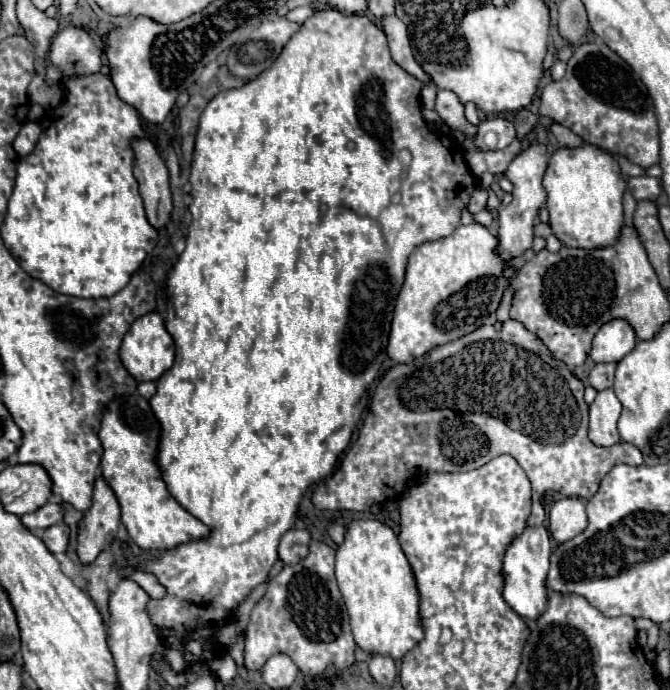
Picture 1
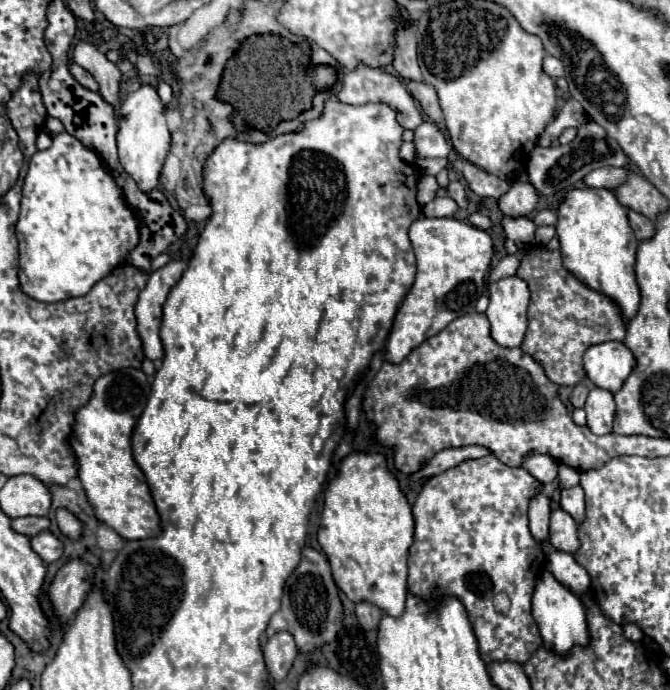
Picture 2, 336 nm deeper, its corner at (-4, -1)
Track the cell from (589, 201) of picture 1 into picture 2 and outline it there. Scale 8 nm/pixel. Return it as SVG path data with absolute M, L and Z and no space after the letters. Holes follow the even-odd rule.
M571 189L565 193L557 209L557 237L561 241L563 265L583 283L603 291L619 307L625 319L631 319L639 309L639 287L635 281L637 239L627 219L627 209L609 189Z

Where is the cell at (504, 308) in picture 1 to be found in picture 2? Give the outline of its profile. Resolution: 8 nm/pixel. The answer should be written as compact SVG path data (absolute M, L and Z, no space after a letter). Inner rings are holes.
M511 275L489 287L487 319L491 323L491 337L503 347L519 347L527 331L529 285L525 279Z

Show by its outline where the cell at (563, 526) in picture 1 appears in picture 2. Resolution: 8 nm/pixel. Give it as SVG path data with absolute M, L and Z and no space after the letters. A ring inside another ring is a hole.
M555 509L551 513L551 525L549 525L549 543L565 553L575 553L579 549L579 537L577 537L577 523L575 519L565 513L563 509Z

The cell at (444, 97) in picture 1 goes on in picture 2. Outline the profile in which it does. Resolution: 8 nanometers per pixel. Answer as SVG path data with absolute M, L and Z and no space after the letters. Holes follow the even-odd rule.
M359 63L355 69L345 69L343 79L341 79L341 89L337 91L337 97L339 97L339 101L349 103L349 105L379 103L379 101L387 103L397 111L399 123L405 129L415 129L415 127L419 127L423 123L423 113L421 113L419 105L415 103L413 95L405 89L405 83L397 75L393 75L393 73L389 73L389 71L381 69L381 67L373 69L373 67L365 65L365 63Z

